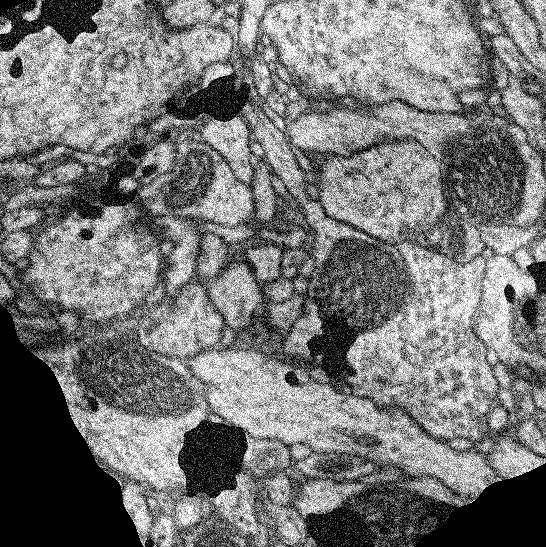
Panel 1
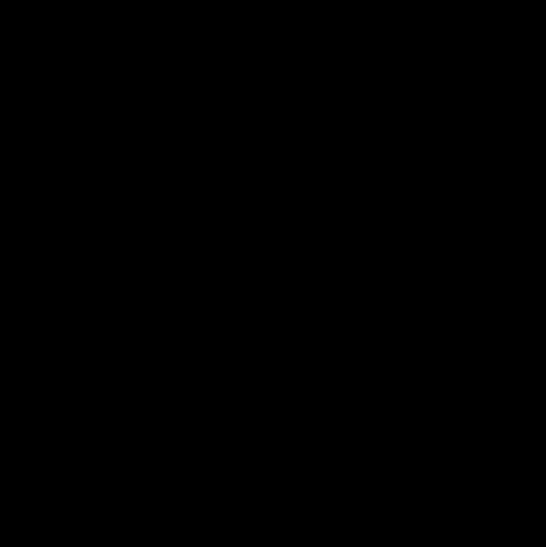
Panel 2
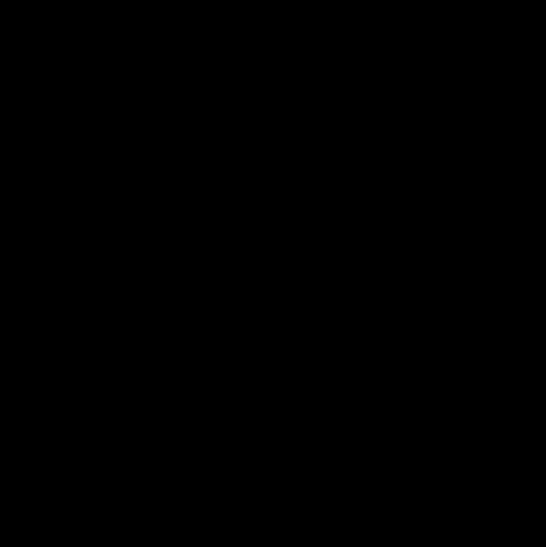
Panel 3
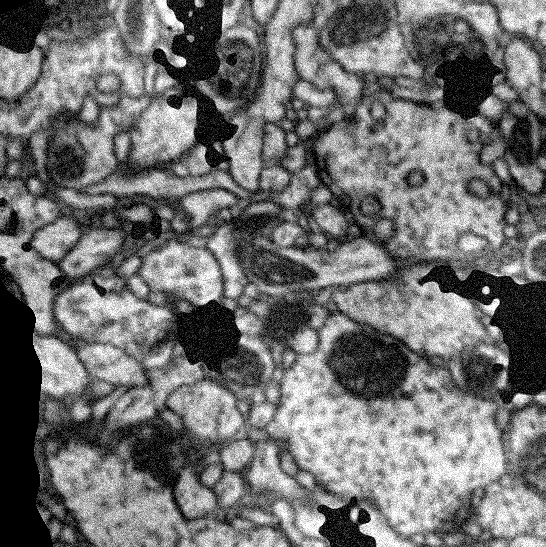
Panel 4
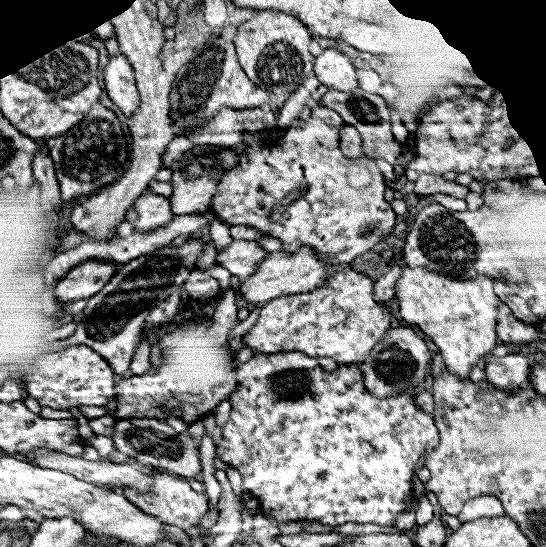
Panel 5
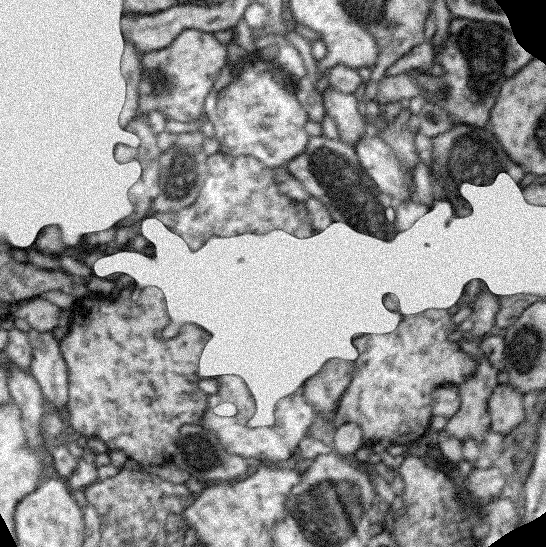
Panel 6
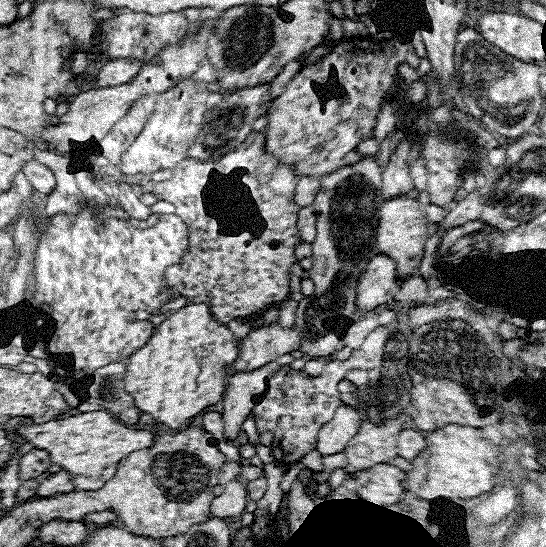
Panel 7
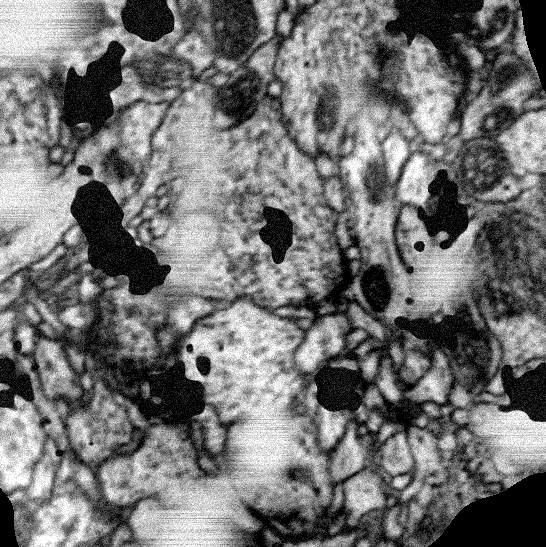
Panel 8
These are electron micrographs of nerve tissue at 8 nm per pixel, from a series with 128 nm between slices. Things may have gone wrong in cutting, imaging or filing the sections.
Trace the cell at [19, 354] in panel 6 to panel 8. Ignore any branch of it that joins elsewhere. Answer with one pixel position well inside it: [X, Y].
[10, 290]

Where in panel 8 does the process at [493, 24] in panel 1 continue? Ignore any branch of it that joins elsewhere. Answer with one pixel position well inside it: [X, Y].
[434, 387]

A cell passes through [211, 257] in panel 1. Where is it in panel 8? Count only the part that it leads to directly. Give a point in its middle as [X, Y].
[325, 61]

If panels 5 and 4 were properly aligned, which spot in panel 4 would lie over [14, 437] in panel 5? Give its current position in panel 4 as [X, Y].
[90, 333]

